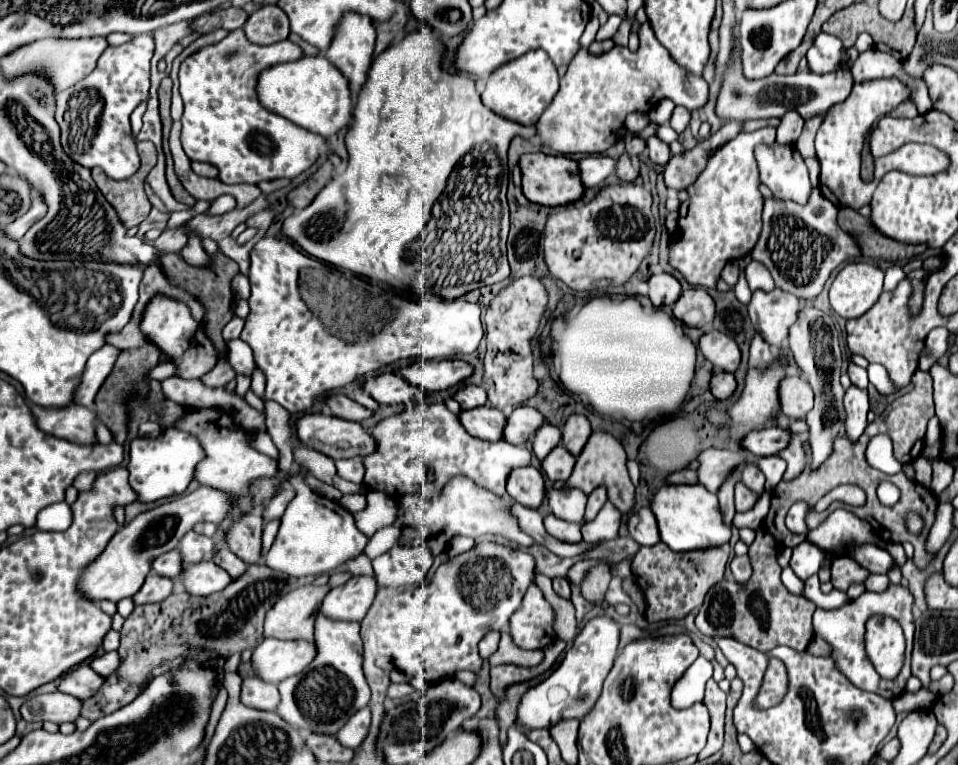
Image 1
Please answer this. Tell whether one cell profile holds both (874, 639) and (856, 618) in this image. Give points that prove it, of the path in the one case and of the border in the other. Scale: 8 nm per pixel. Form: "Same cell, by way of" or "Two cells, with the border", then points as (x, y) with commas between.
Two cells, with the border (865, 626), (866, 655), (870, 658), (870, 661), (872, 662), (872, 665), (874, 665), (874, 667), (876, 668), (876, 671), (884, 678)

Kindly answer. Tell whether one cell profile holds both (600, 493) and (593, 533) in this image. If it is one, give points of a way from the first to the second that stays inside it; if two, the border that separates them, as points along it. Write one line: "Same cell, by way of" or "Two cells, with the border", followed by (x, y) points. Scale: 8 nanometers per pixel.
Two cells, with the border (583, 522), (590, 522), (591, 520), (594, 520), (596, 518), (596, 515), (598, 515), (598, 513), (600, 512), (600, 509), (604, 507), (607, 501)

